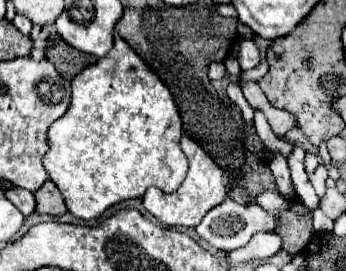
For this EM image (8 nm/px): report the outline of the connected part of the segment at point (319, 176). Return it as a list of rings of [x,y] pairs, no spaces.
[[[321,163],[321,165],[317,167],[317,171],[309,175],[309,179],[311,179],[311,183],[313,183],[313,187],[315,187],[317,195],[319,195],[319,197],[323,197],[323,195],[325,195],[325,189],[327,189],[327,187],[325,187],[325,179],[327,179],[327,167]]]

